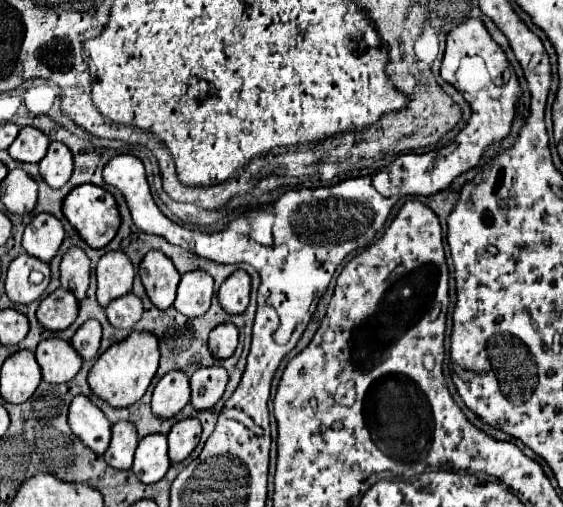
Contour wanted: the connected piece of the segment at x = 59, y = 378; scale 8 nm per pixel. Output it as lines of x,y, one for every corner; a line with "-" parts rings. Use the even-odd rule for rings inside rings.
50,337
38,343
36,359
42,369
42,379
48,383
66,383
80,371
82,359
70,341

